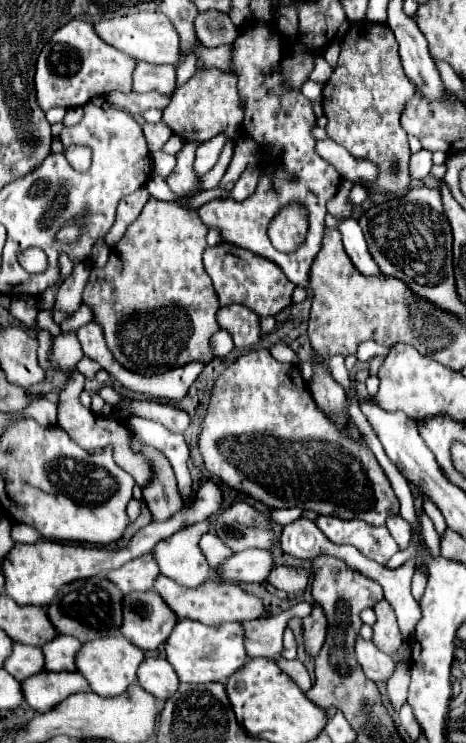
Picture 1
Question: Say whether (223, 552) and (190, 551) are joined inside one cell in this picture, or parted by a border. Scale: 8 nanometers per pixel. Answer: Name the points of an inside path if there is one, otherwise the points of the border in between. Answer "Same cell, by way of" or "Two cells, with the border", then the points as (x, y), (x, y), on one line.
Two cells, with the border (208, 531), (202, 535), (202, 538), (199, 541), (199, 546), (203, 554), (206, 556), (206, 559), (208, 560), (210, 566), (215, 568)

